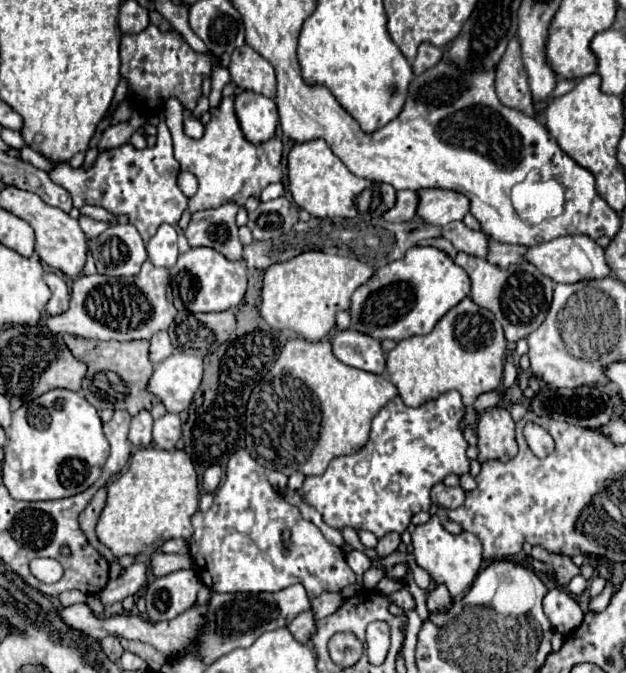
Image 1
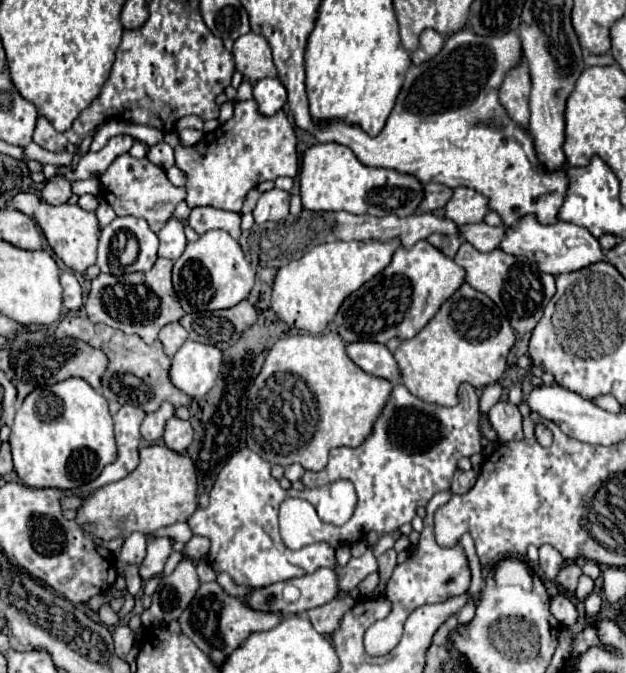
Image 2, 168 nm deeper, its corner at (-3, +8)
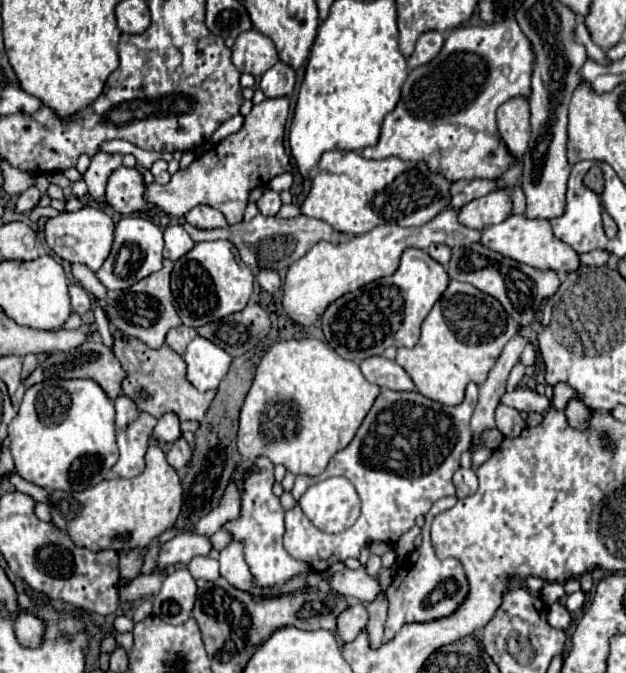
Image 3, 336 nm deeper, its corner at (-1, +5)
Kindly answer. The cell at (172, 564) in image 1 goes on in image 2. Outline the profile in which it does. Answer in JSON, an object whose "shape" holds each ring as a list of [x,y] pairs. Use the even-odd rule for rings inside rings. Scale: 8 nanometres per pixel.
{"shape":[[[194,535],[182,549],[182,555],[184,559],[192,561],[192,563],[198,563],[206,553],[208,553],[208,547],[210,547],[210,541],[206,537],[200,537],[200,535]]]}

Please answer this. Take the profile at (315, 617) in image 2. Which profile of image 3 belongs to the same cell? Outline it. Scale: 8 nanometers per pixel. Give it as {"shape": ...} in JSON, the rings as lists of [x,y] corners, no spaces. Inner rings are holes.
{"shape":[[[354,602],[346,612],[338,618],[338,636],[344,642],[352,642],[368,624],[368,610],[362,602]]]}

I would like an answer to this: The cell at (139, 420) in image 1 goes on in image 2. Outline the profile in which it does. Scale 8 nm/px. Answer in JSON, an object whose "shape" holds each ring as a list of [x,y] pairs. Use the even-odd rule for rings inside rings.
{"shape":[[[162,403],[158,411],[154,413],[148,413],[140,425],[140,433],[142,437],[148,441],[148,443],[154,443],[162,437],[162,431],[164,431],[164,423],[166,419],[170,419],[174,415],[174,407],[170,403]]]}

